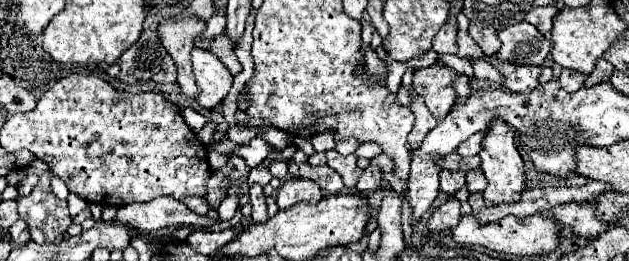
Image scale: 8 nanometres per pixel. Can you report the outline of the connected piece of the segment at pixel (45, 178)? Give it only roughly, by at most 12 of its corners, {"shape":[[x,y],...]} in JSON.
{"shape":[[44,172],[20,216],[36,244],[58,244],[72,224],[68,202],[52,194]]}

